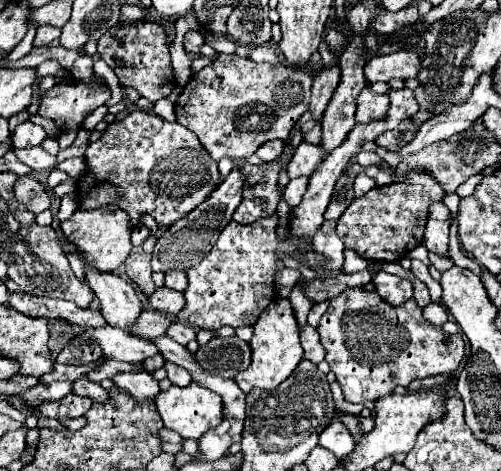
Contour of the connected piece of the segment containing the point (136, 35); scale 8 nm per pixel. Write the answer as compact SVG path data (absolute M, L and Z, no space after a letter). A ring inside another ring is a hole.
M136 21L124 27L110 29L98 41L98 55L112 67L122 85L134 87L142 97L152 103L168 97L174 89L176 79L168 51L168 29L160 23Z

